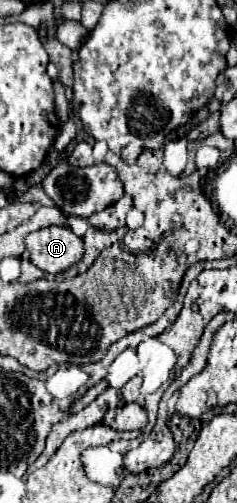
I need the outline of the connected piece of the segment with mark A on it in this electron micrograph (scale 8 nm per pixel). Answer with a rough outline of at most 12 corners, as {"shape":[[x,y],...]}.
{"shape":[[67,226],[27,234],[31,262],[57,274],[79,262],[83,242]]}

